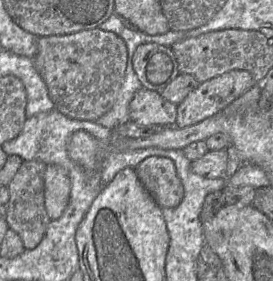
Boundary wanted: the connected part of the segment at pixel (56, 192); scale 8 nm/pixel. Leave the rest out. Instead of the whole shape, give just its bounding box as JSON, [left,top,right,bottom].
[44,164,71,221]

